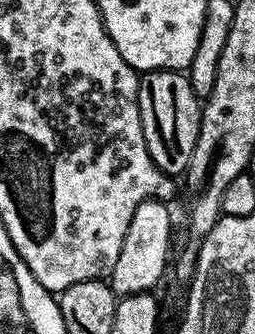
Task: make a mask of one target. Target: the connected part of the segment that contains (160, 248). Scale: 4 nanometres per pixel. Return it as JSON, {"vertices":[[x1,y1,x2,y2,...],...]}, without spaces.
{"vertices":[[148,198,133,212,133,220,129,222,121,252,109,273,109,283,116,297,152,291,162,278,166,266,168,269,171,258,171,214,164,204,160,199]]}

